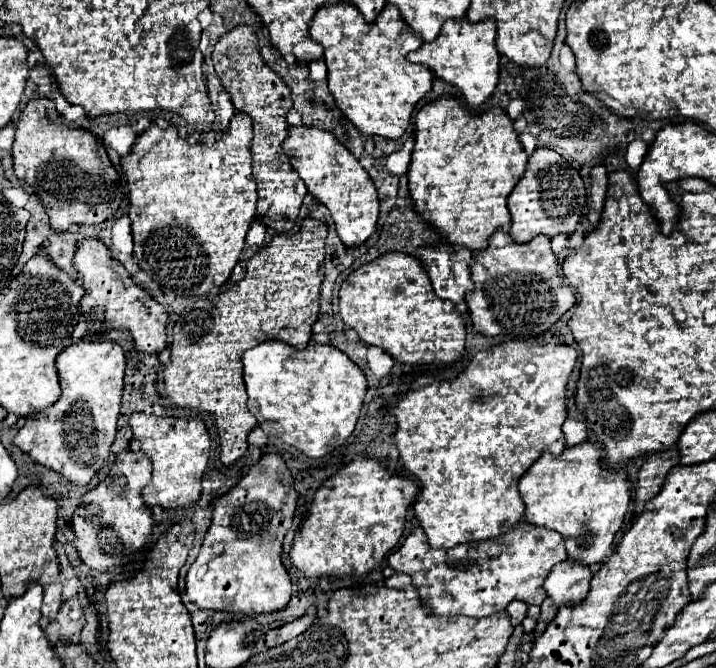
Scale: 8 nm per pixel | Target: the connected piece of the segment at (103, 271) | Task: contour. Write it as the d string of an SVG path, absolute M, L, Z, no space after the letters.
M92 237L84 239L74 255L74 269L82 277L84 297L80 301L80 309L86 317L90 333L102 333L108 329L128 329L134 337L136 349L146 355L158 355L168 347L166 309L160 303L156 303L144 289L132 283L126 269L110 257L104 243Z

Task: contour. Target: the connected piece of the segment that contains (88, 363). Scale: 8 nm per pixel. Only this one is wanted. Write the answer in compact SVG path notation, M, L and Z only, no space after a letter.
M78 341L56 357L62 395L46 413L26 417L14 445L72 485L88 485L110 455L124 387L124 353L112 341Z

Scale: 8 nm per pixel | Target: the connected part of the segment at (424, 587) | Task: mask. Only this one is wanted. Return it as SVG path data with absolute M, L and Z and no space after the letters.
M520 521L514 531L508 531L498 539L476 543L476 557L456 559L452 551L454 549L450 549L446 555L446 549L432 549L418 527L406 537L402 547L388 557L392 569L412 577L412 585L416 585L420 593L424 609L436 617L488 617L496 611L504 611L512 601L540 605L546 599L542 589L544 579L554 565L566 559L564 539L560 533L528 525L526 521Z

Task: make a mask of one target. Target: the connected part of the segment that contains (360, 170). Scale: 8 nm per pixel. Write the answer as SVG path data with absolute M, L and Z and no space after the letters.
M304 125L290 127L288 131L282 151L290 155L292 169L296 169L300 179L306 181L308 193L328 207L342 243L346 247L362 245L376 231L378 221L378 197L370 175L332 133Z

